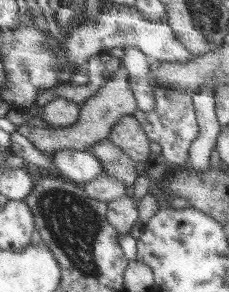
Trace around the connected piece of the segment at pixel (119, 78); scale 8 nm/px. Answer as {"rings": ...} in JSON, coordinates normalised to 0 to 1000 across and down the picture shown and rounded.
{"rings":[[[537,229],[498,267],[450,295],[410,329],[362,353],[358,401],[319,432],[279,438],[179,438],[131,425],[96,428],[74,445],[118,469],[157,507],[201,517],[210,538],[236,538],[279,510],[397,514],[428,490],[480,469],[498,435],[550,397],[607,380],[603,329],[568,288],[568,243]]]}

